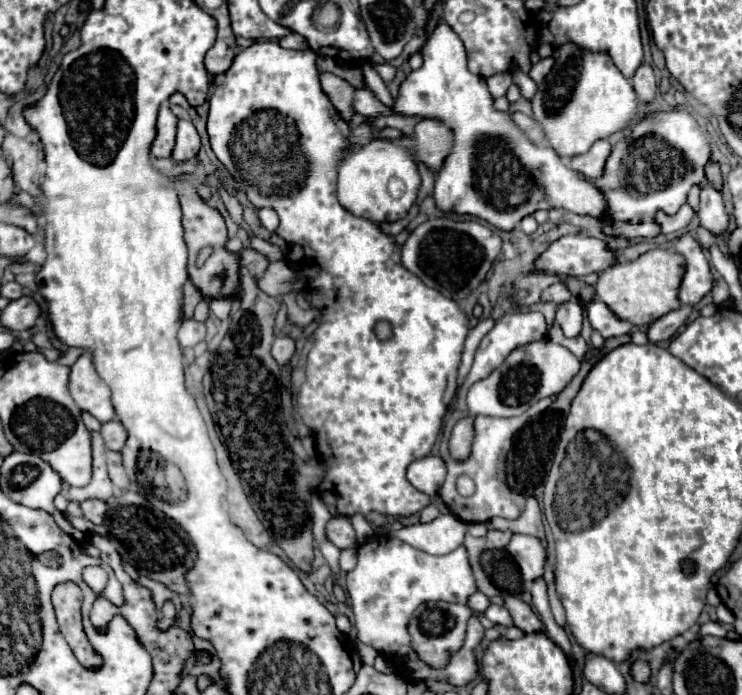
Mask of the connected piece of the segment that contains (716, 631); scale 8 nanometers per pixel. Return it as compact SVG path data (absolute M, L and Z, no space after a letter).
M706 622L704 626L702 626L702 630L700 630L700 636L720 636L720 638L724 638L726 636L726 630L724 630L724 626L720 624L720 622Z

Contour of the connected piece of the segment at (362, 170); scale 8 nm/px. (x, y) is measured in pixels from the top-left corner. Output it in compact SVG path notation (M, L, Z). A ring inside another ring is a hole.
M372 140L370 144L350 152L338 168L338 200L354 216L368 218L372 222L396 222L406 216L408 208L414 204L420 188L420 174L412 154L390 140ZM396 176L406 184L406 190L400 198L388 194L388 180Z

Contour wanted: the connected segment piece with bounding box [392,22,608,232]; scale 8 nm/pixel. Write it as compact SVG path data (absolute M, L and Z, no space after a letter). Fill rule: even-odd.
M446 22L430 34L422 58L422 68L410 72L400 84L392 112L436 118L454 134L454 146L436 172L434 200L440 210L470 214L506 232L536 210L564 208L580 216L606 216L606 196L590 178L562 162L548 144L530 142L508 112L494 108L486 80L468 70L464 44Z

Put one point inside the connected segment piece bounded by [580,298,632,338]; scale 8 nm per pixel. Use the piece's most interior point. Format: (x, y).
(601, 318)

